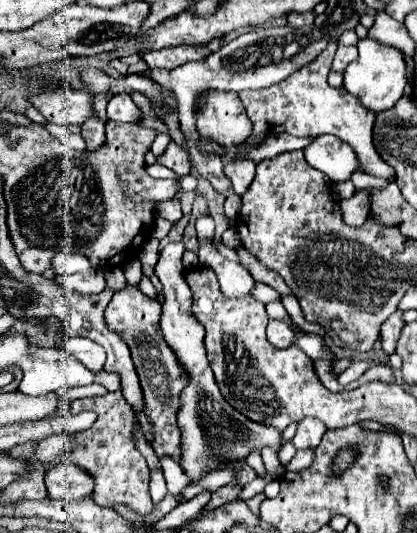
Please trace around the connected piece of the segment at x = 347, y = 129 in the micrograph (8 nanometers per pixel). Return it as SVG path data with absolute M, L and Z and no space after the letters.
M332 43L328 49L324 49L316 61L302 67L300 71L292 73L288 79L266 87L262 91L242 91L240 99L246 107L246 113L252 121L253 134L273 133L274 129L288 129L290 135L296 137L308 137L308 135L322 135L330 133L338 139L346 141L356 157L358 157L358 169L362 173L382 177L388 183L396 181L396 171L388 167L388 163L382 161L382 157L376 153L374 141L372 141L372 129L374 129L374 115L368 113L344 87L330 87L328 85L328 73L334 59L338 45Z

